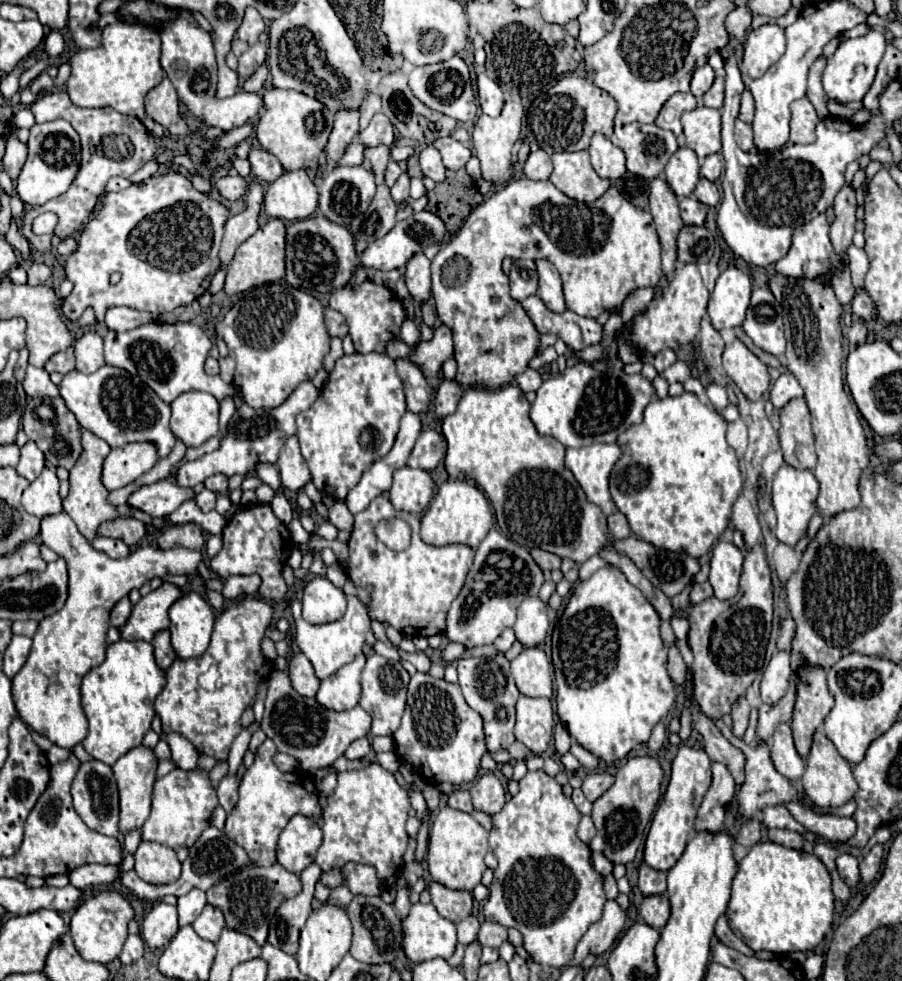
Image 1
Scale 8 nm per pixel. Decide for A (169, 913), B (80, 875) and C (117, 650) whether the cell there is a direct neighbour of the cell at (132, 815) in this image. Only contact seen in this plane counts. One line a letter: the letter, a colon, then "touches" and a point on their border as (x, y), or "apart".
A: apart
B: apart
C: touches (127, 751)

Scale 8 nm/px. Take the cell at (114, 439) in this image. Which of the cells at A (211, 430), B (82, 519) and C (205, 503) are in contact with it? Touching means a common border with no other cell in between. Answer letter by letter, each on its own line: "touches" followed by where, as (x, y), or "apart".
A: touches (169, 424)
B: touches (97, 436)
C: apart

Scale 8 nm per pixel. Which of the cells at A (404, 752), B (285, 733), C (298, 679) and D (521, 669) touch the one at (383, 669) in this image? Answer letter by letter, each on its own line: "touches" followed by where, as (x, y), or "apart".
A: touches (405, 706)
B: touches (369, 715)
C: apart
D: apart

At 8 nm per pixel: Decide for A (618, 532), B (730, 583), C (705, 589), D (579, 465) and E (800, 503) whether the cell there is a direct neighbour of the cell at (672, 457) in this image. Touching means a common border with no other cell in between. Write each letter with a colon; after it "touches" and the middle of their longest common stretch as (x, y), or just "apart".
A: touches (627, 520)
B: touches (714, 544)
C: apart
D: touches (609, 477)
E: apart

